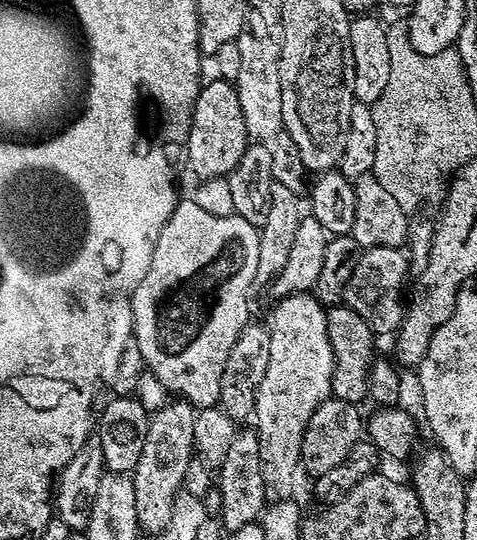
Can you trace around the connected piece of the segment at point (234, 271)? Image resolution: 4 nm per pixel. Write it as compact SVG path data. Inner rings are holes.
M179 202L164 229L160 229L144 281L136 285L130 296L129 314L134 319L132 339L139 346L145 370L153 373L171 396L181 397L195 409L213 408L218 403L224 363L251 318L246 294L251 294L256 260L260 257L258 232L259 228L239 215L215 217L195 203Z

